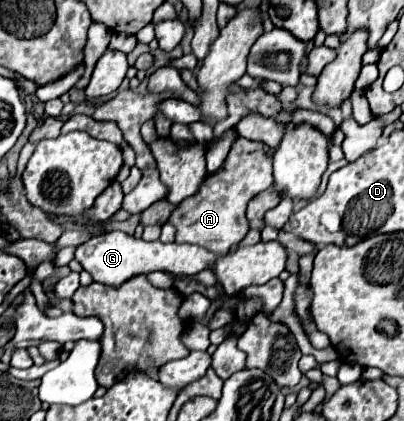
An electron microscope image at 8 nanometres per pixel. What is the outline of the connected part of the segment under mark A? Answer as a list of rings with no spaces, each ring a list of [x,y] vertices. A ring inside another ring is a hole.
[[[238,135],[222,167],[214,173],[208,173],[200,189],[172,211],[168,223],[176,227],[176,243],[194,243],[218,255],[232,251],[248,233],[248,201],[260,191],[272,187],[272,155],[274,149],[266,147],[266,143],[250,141]]]

